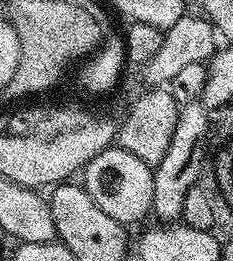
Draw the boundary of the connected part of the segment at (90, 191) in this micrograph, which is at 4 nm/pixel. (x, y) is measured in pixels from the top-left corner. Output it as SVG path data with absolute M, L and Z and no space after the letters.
M109 146L92 158L82 170L82 185L86 194L102 212L118 223L130 226L132 222L151 213L154 183L153 169L119 146Z

